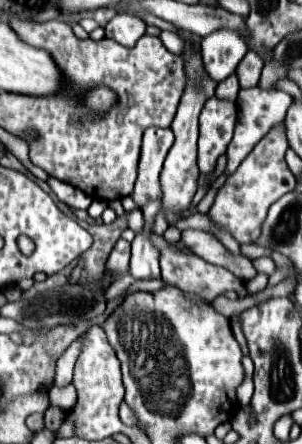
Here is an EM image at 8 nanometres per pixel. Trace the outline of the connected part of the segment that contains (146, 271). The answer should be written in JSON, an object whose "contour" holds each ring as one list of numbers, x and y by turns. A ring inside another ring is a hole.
{"contour":[[149,201,147,205,141,207,143,211,143,231,135,233,135,239,131,243,131,275,137,281,149,281,149,279,159,279,161,269,159,269,159,249,153,245,151,235,153,235,153,221,161,209,159,201]]}

